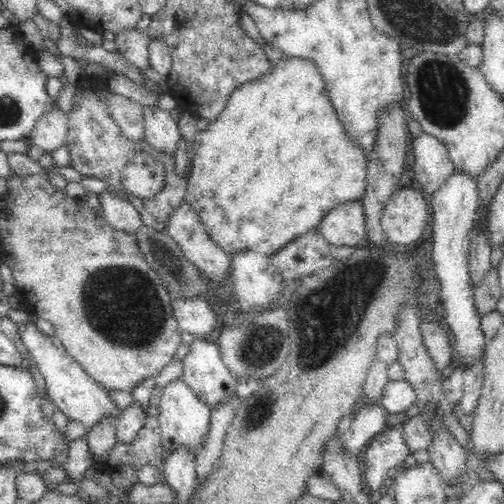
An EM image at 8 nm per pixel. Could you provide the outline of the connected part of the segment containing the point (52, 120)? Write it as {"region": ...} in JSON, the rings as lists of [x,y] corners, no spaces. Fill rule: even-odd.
{"region":[[[57,104],[36,122],[29,142],[45,152],[64,146],[69,127],[68,114]]]}

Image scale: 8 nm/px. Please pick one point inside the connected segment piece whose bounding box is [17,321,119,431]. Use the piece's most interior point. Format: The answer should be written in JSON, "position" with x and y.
{"position":[72,391]}

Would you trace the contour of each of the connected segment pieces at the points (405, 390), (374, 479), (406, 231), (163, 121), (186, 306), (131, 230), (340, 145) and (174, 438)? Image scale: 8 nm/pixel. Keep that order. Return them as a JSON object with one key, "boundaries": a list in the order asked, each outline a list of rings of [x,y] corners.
{"boundaries":[[[[405,379],[389,380],[384,387],[379,404],[388,414],[402,414],[410,410],[417,403],[417,394],[414,387]]],[[[400,424],[379,432],[371,438],[362,454],[362,461],[366,465],[364,484],[372,491],[383,490],[388,482],[388,471],[404,467],[409,454]]],[[[412,185],[397,188],[383,208],[381,218],[381,227],[386,235],[388,244],[390,246],[408,247],[416,242],[422,236],[424,226],[428,222],[428,215],[428,206],[420,193],[420,189],[414,189]]],[[[145,108],[145,141],[161,154],[172,155],[177,150],[180,132],[166,110]]],[[[200,297],[171,299],[170,307],[180,330],[195,336],[207,337],[209,332],[217,331],[222,323],[221,317]]],[[[108,190],[98,193],[97,197],[100,203],[100,212],[112,228],[134,235],[142,226],[140,213],[129,199],[116,196]]],[[[283,55],[276,62],[270,62],[270,70],[262,74],[256,80],[244,82],[228,96],[226,107],[220,115],[210,121],[201,130],[197,130],[193,136],[193,155],[191,156],[192,170],[188,176],[187,188],[184,200],[196,211],[200,220],[206,225],[211,239],[228,255],[242,250],[260,252],[262,255],[274,255],[291,240],[316,229],[322,217],[339,204],[350,201],[360,201],[365,195],[367,187],[367,163],[365,150],[347,135],[342,121],[338,119],[338,113],[330,100],[330,95],[319,68],[313,60],[286,57]]],[[[181,377],[171,380],[162,388],[159,403],[159,427],[165,451],[174,451],[181,447],[192,449],[194,453],[199,450],[200,444],[206,438],[210,407],[204,404],[196,393],[186,384]]]]}

